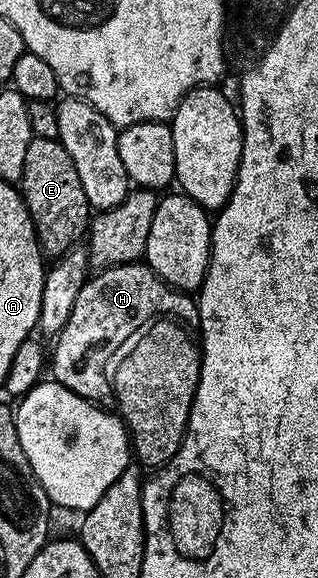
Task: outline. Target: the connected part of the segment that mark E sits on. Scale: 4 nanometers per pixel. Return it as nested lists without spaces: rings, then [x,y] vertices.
[[[33,137],[30,148],[26,148],[24,175],[20,178],[18,189],[32,217],[40,249],[49,259],[59,258],[85,237],[90,225],[86,192],[82,192],[82,180],[78,180],[70,152],[66,152],[59,140]]]

